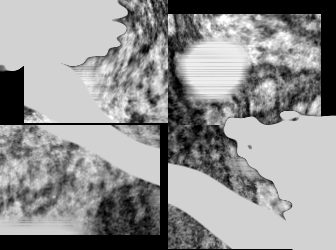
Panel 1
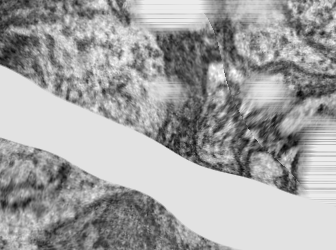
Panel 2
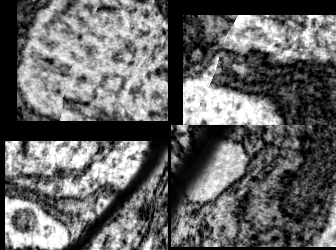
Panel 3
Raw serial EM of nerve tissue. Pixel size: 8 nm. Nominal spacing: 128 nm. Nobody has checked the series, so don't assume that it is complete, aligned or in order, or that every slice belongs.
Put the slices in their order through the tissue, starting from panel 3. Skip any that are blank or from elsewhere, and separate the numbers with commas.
3, 2, 1

